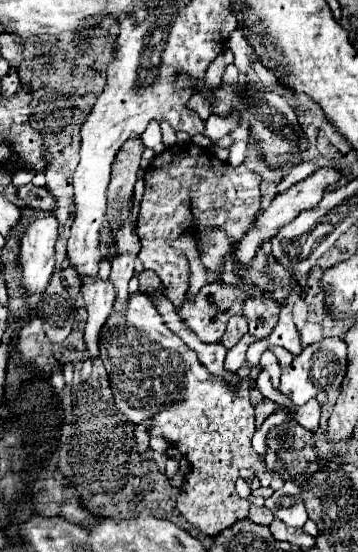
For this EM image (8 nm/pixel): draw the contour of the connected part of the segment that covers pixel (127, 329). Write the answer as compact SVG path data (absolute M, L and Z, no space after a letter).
M135 292L129 296L129 308L123 314L111 314L107 318L107 326L103 326L103 334L99 338L101 344L101 360L109 374L115 408L133 424L143 424L151 420L149 434L165 438L173 448L183 452L183 458L191 464L187 474L187 488L177 496L177 510L203 534L215 536L237 520L251 520L255 524L271 524L273 514L269 508L257 508L249 500L239 498L235 492L235 482L239 478L241 468L265 470L265 460L253 450L253 406L249 402L247 380L243 378L239 388L231 388L221 378L213 376L197 358L197 354L163 322L155 304L145 298L145 294Z

